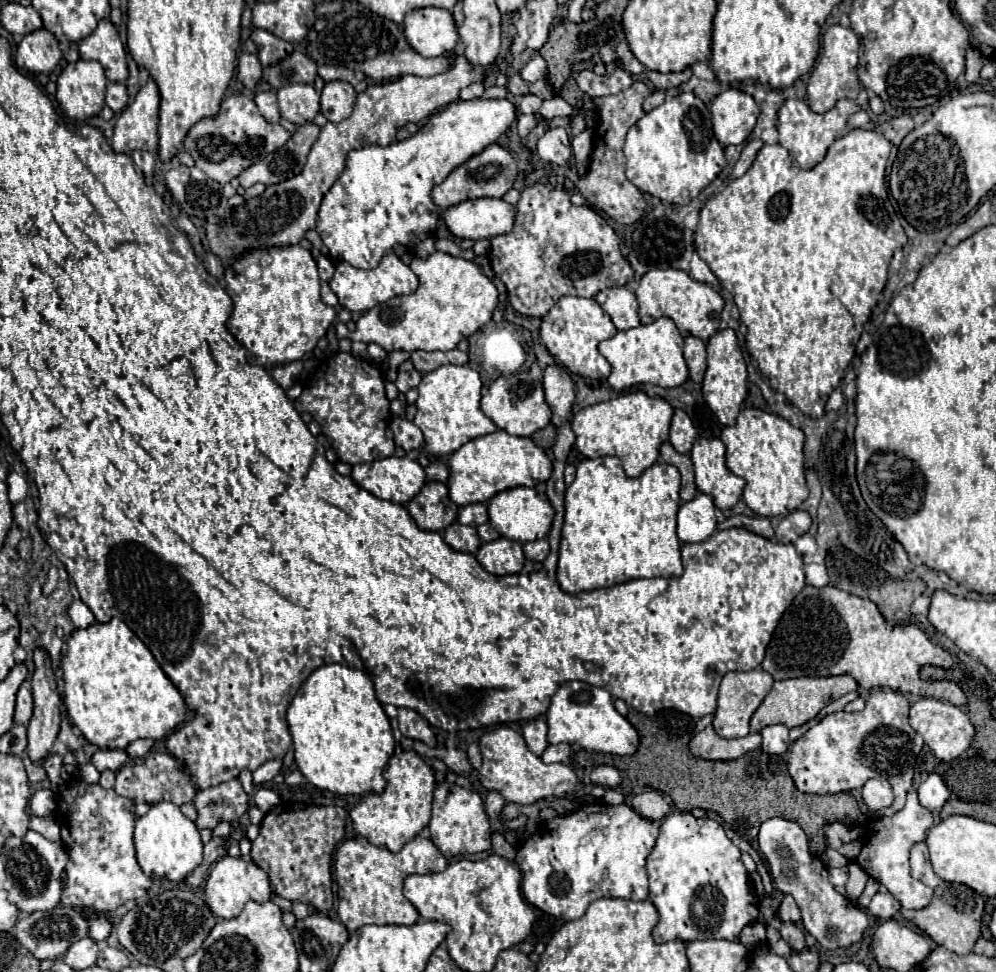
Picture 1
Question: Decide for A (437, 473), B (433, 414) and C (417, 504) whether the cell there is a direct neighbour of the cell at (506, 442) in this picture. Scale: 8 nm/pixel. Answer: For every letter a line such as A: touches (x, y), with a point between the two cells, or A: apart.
A: touches (449, 470)
B: touches (470, 440)
C: touches (449, 496)

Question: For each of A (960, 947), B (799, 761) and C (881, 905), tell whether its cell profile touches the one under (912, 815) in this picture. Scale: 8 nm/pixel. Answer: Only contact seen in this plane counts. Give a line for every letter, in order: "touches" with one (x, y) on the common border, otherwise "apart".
A: touches (924, 906)
B: touches (894, 812)
C: touches (895, 898)

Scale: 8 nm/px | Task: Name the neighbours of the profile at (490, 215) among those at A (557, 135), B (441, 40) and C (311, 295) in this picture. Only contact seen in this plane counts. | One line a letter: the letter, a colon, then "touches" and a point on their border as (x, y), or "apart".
A: apart
B: apart
C: apart

